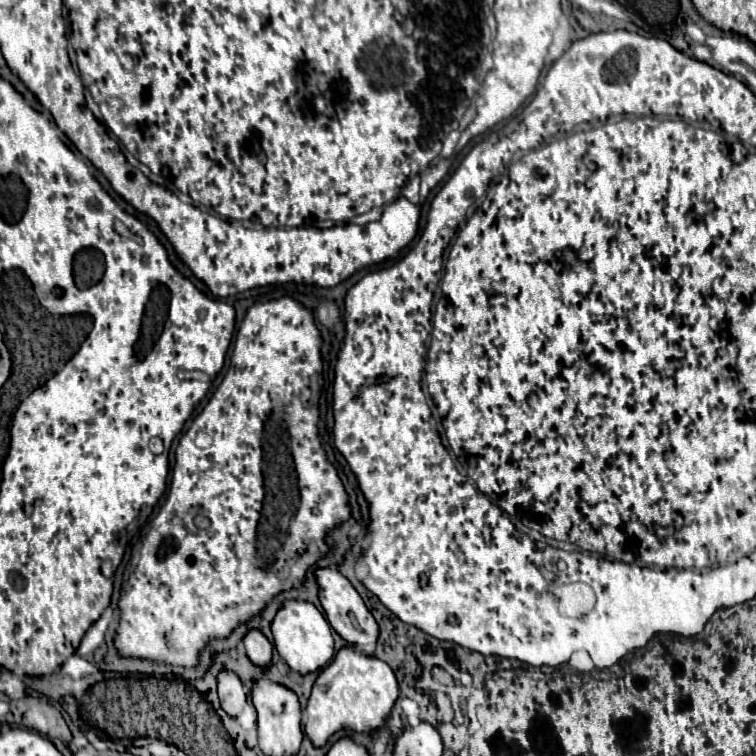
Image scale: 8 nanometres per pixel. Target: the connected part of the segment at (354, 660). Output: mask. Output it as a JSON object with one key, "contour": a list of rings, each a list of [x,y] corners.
{"contour":[[[342,648],[316,678],[312,696],[304,710],[304,732],[316,748],[326,746],[326,742],[332,740],[340,730],[370,734],[372,730],[378,730],[386,724],[398,696],[398,680],[386,662],[374,656],[362,656],[358,650]]]}

